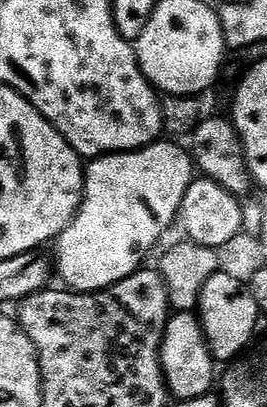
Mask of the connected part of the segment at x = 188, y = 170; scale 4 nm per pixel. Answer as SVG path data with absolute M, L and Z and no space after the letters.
M154 142L146 146L146 148L140 148L134 152L114 152L112 154L106 154L90 159L87 167L85 168L85 192L81 195L81 205L77 211L77 217L74 218L71 223L68 224L61 231L60 236L55 241L55 272L61 280L66 289L75 292L101 292L105 288L115 286L119 282L123 282L127 279L132 272L138 271L146 263L145 255L160 242L165 236L165 231L168 230L172 224L180 217L181 203L183 202L183 194L187 194L190 184L195 179L195 165L193 163L192 155L188 151L185 152L180 148L180 143L169 142L173 144L161 144L162 142Z

